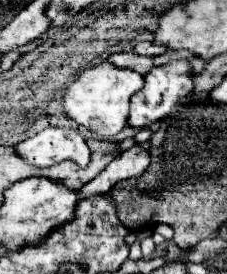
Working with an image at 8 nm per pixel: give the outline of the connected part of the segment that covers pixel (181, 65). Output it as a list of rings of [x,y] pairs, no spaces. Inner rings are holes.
[[[173,60],[165,66],[157,66],[151,72],[145,74],[145,86],[139,90],[139,94],[131,96],[131,108],[129,108],[129,126],[133,128],[149,128],[161,120],[165,120],[173,108],[179,104],[181,98],[191,94],[191,68],[187,60]]]

